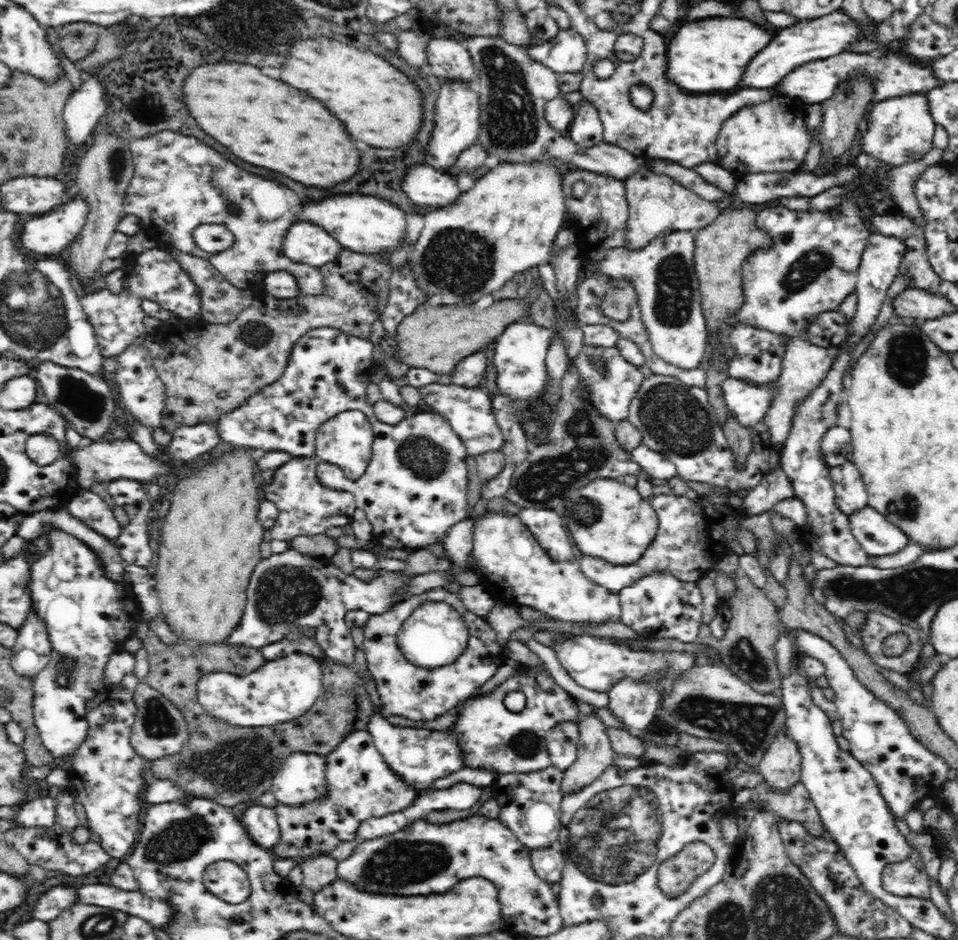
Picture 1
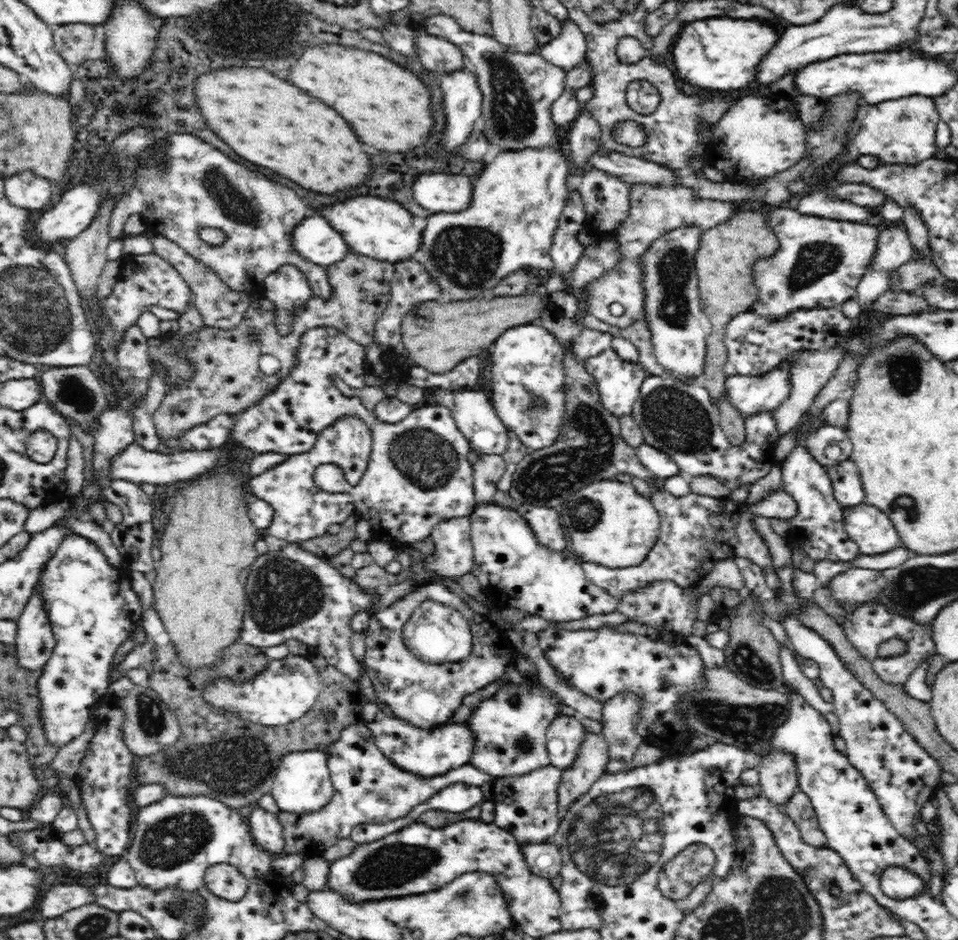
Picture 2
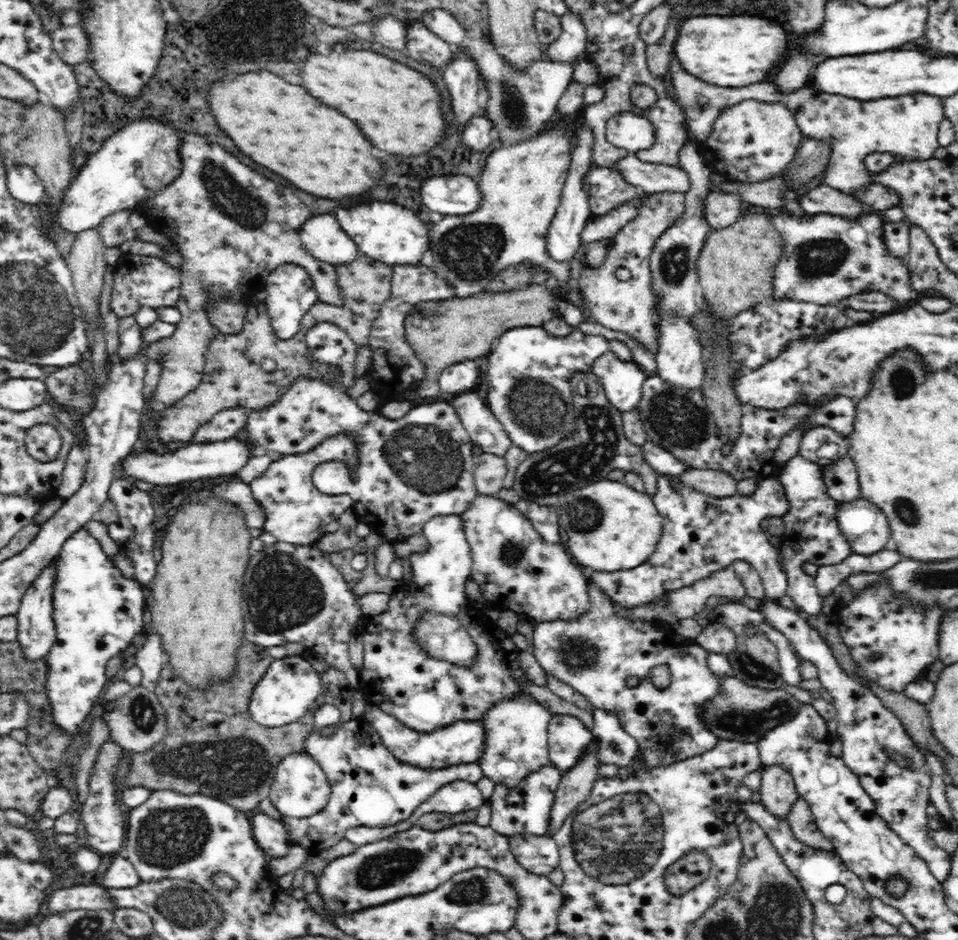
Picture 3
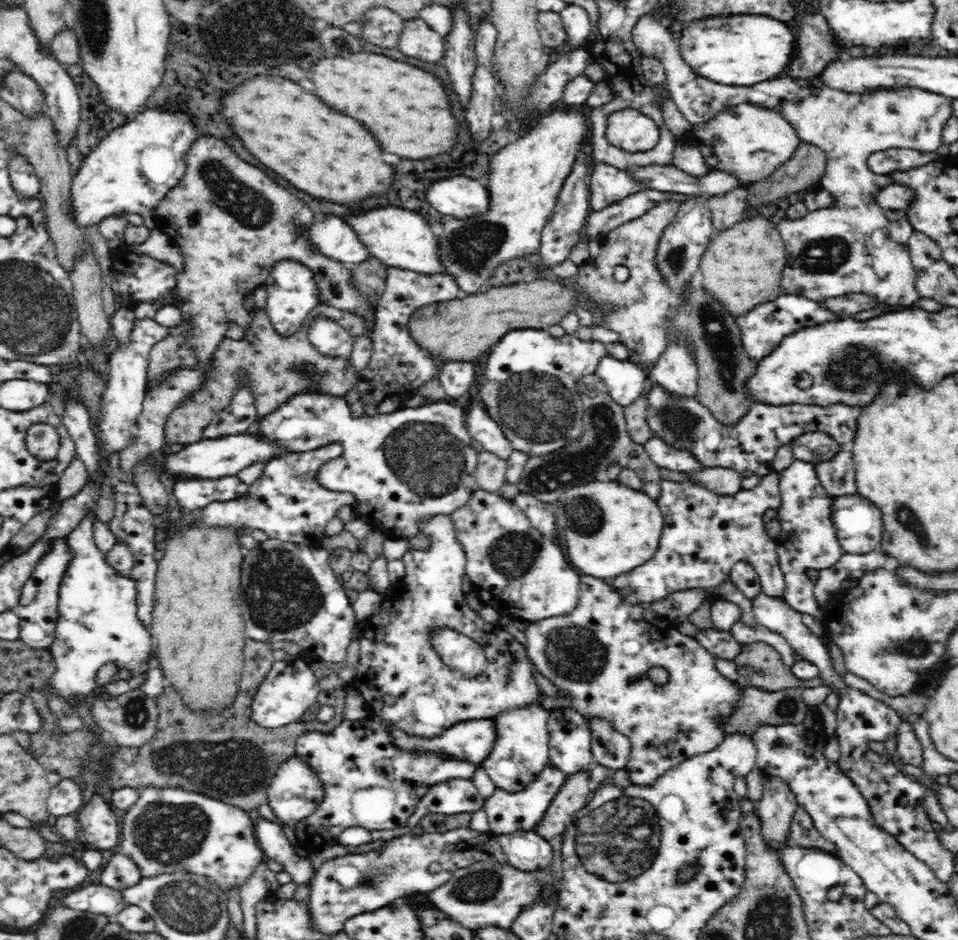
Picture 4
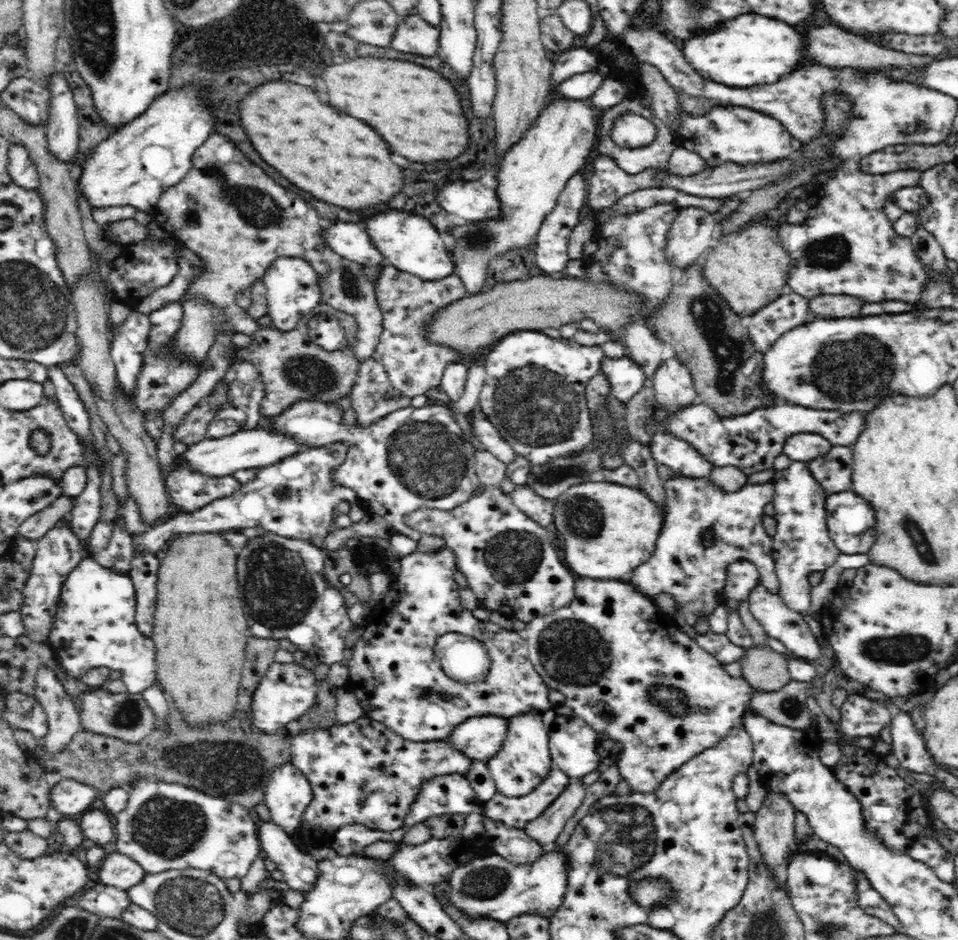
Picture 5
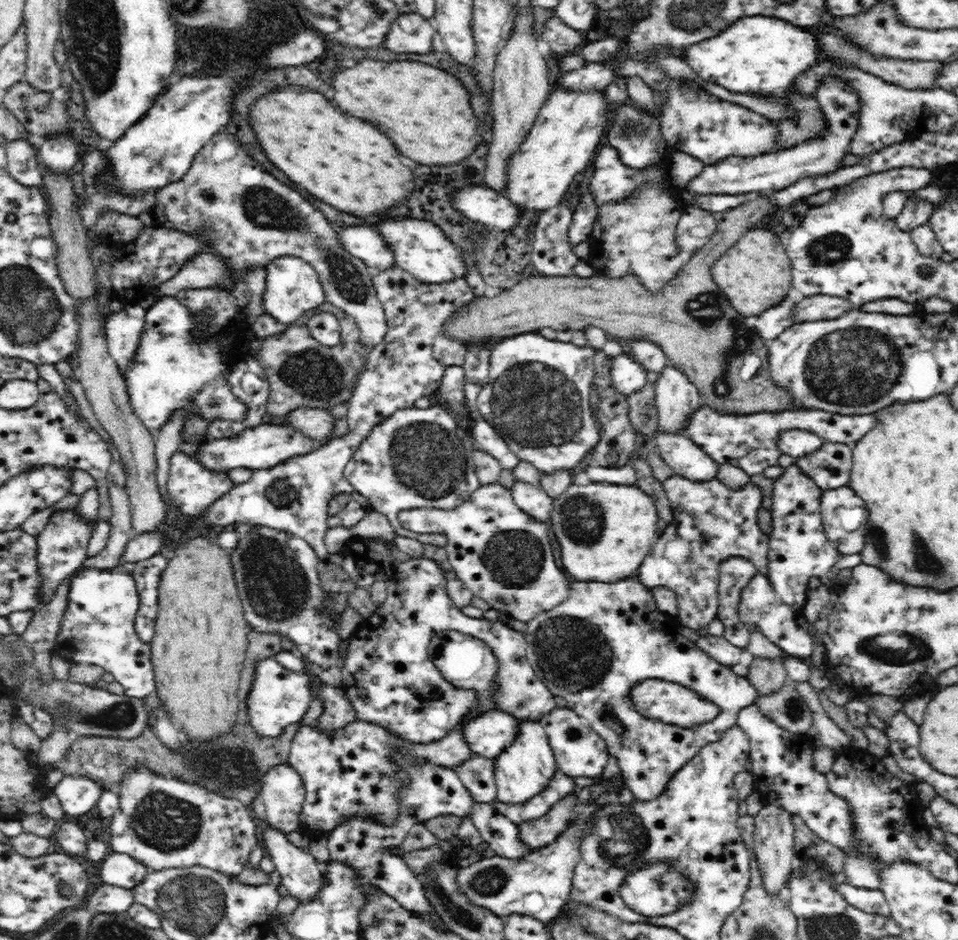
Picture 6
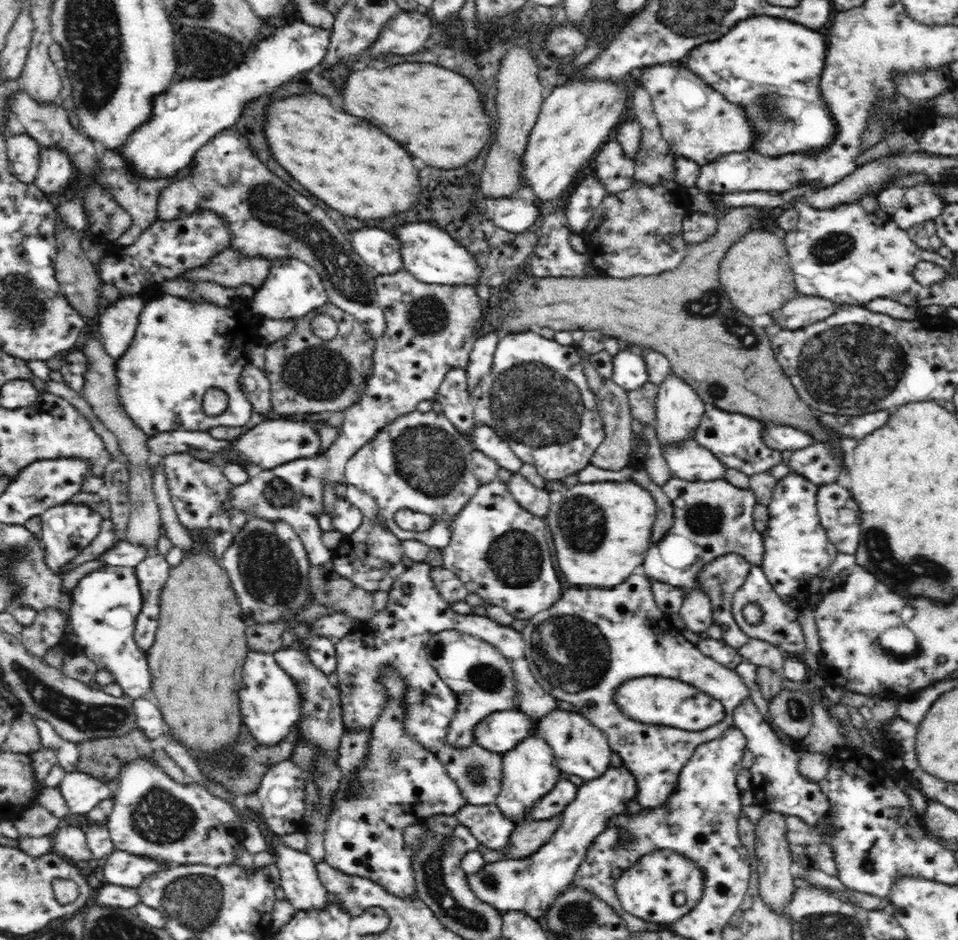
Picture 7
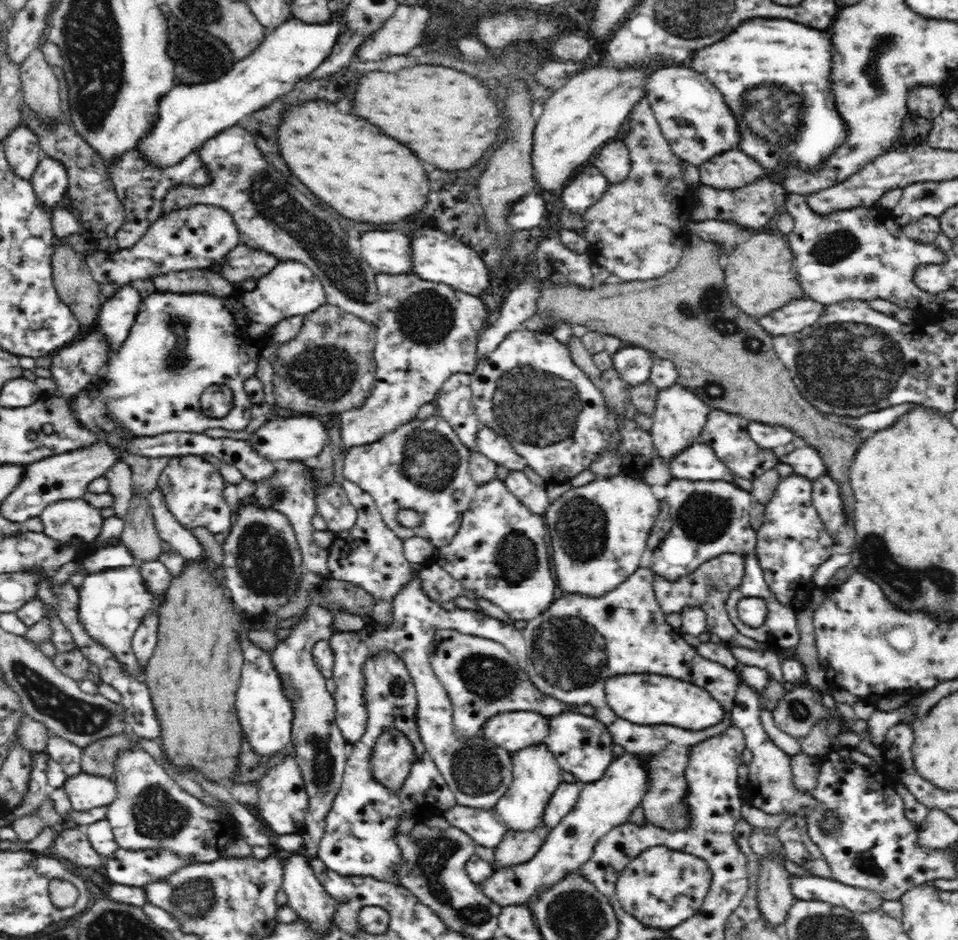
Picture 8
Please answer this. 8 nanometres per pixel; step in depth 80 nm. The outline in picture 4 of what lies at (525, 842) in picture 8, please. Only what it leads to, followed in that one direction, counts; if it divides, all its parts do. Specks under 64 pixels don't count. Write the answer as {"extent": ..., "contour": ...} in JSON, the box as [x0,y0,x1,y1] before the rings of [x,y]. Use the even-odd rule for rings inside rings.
{"extent":[532,771,593,842],"contour":[[[587,771],[567,775],[567,779],[563,782],[558,794],[546,810],[545,817],[541,819],[541,823],[537,824],[532,832],[547,842],[564,832],[573,816],[586,805],[592,790],[593,783],[590,781]]]}

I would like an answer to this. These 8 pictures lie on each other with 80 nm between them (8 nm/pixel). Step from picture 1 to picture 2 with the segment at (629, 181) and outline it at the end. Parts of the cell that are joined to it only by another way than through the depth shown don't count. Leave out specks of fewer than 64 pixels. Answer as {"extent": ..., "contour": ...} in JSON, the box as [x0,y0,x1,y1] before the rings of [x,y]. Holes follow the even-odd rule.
{"extent":[585,184,736,327],"contour":[[[633,184],[630,189],[629,203],[631,207],[628,218],[622,222],[622,226],[618,226],[618,234],[615,238],[616,242],[618,242],[618,250],[620,250],[620,264],[618,264],[616,268],[602,274],[600,278],[594,278],[592,282],[588,282],[588,284],[585,285],[588,289],[588,312],[598,318],[598,321],[616,327],[634,326],[636,322],[644,322],[647,324],[647,318],[644,313],[643,273],[640,272],[640,259],[657,238],[660,238],[664,233],[668,233],[669,230],[680,229],[684,226],[697,226],[699,229],[705,231],[710,227],[718,226],[718,223],[726,222],[727,219],[731,217],[731,214],[736,213],[733,207],[734,201],[694,197],[692,189],[686,188],[684,185],[652,187],[652,185]],[[614,302],[624,307],[622,316],[614,316],[610,313],[610,306],[612,306]]]}

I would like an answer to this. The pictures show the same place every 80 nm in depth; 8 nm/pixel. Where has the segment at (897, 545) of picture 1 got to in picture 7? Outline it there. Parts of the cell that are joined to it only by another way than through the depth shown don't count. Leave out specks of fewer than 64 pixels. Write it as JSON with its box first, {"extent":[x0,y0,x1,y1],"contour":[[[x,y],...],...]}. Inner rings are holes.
{"extent":[817,481,860,554],"contour":[[[843,481],[817,485],[817,513],[830,542],[844,554],[855,554],[860,542],[860,515]]]}

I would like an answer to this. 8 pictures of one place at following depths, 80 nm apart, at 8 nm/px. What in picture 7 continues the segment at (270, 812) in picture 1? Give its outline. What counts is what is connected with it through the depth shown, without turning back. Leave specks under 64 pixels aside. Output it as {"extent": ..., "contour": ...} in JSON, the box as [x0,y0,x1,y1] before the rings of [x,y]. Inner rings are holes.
{"extent":[274,838,332,911],"contour":[[[280,838],[274,840],[274,854],[281,875],[279,888],[297,911],[322,910],[332,902],[310,854],[282,846]]]}

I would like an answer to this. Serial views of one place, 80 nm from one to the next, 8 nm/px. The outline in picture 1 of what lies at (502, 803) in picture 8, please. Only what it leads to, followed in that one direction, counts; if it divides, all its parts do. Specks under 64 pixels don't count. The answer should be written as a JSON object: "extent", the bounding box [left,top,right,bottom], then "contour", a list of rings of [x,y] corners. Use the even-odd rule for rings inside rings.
{"extent":[452,668,582,774],"contour":[[[520,668],[518,676],[508,678],[490,696],[462,703],[460,716],[452,726],[463,750],[464,764],[481,767],[496,774],[538,772],[552,765],[547,751],[546,733],[557,722],[574,721],[582,718],[576,701],[554,678],[536,668]],[[508,692],[522,692],[526,696],[525,707],[518,712],[510,711],[502,702]]]}

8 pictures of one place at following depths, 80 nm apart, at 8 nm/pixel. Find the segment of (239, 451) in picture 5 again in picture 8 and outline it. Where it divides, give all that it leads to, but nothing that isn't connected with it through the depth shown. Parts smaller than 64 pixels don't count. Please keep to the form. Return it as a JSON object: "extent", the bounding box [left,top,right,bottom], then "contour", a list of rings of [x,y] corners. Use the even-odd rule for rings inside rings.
{"extent":[248,415,330,463],"contour":[[[292,415],[269,420],[266,424],[258,427],[258,430],[255,430],[248,441],[259,456],[273,463],[276,460],[312,461],[329,444],[330,438],[328,425],[326,426],[326,423],[318,419],[318,416]]]}

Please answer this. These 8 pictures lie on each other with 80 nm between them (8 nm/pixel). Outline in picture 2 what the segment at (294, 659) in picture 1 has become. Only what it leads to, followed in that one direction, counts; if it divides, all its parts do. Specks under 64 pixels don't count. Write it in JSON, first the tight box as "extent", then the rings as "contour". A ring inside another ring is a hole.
{"extent":[203,655,321,726],"contour":[[[290,655],[280,660],[270,660],[268,666],[253,679],[245,683],[232,683],[228,679],[220,679],[213,685],[208,685],[203,692],[203,699],[217,708],[233,710],[247,721],[254,722],[262,726],[284,726],[289,722],[294,722],[304,716],[317,701],[321,692],[321,678],[318,666],[310,661],[308,656]]]}

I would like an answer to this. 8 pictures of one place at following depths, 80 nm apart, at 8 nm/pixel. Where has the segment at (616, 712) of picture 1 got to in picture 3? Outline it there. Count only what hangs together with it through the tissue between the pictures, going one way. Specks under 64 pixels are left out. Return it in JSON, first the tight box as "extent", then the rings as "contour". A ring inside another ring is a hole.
{"extent":[590,709,638,768],"contour":[[[593,709],[591,714],[593,726],[590,730],[597,742],[597,762],[615,764],[618,768],[634,762],[638,743],[620,727],[618,715],[604,709]]]}

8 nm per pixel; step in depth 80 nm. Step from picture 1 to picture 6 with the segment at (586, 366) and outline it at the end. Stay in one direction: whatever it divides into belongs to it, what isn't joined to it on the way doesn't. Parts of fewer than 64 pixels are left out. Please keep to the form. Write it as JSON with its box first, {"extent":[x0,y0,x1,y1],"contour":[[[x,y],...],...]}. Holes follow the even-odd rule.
{"extent":[611,350,647,397],"contour":[[[626,350],[612,359],[611,386],[626,397],[639,392],[646,386],[647,372]]]}

